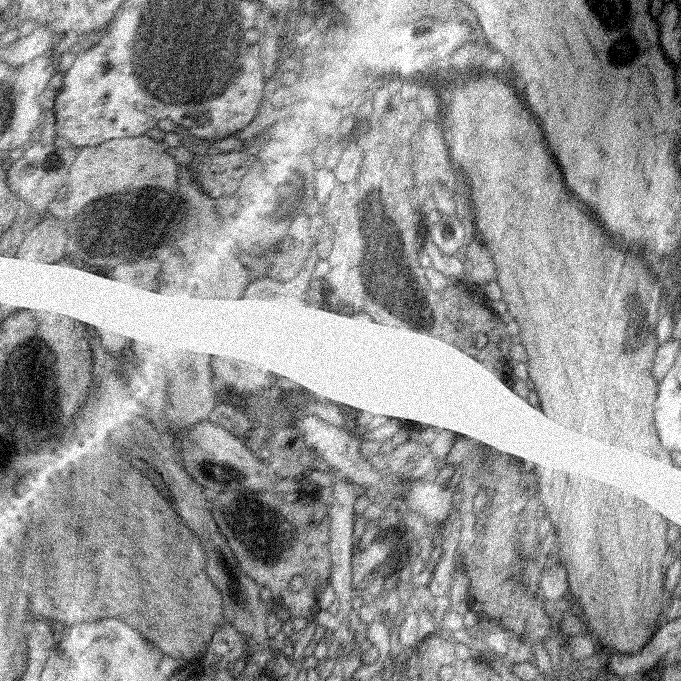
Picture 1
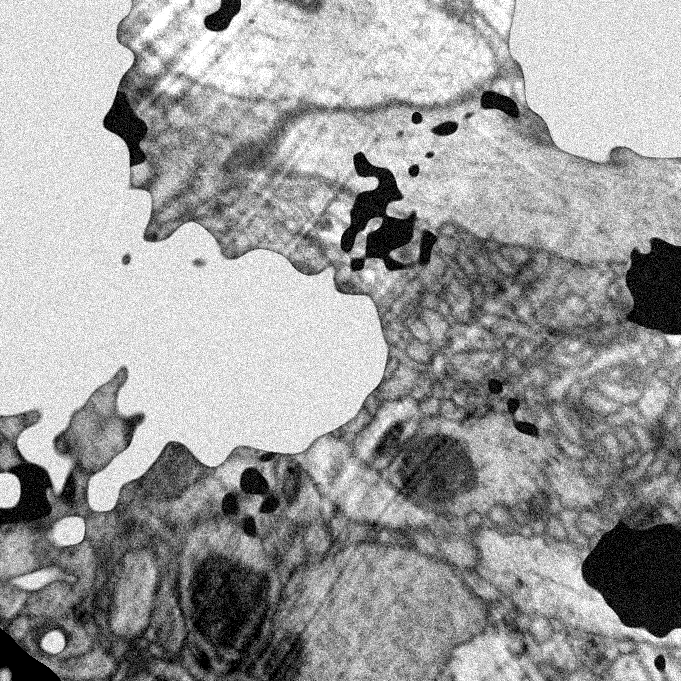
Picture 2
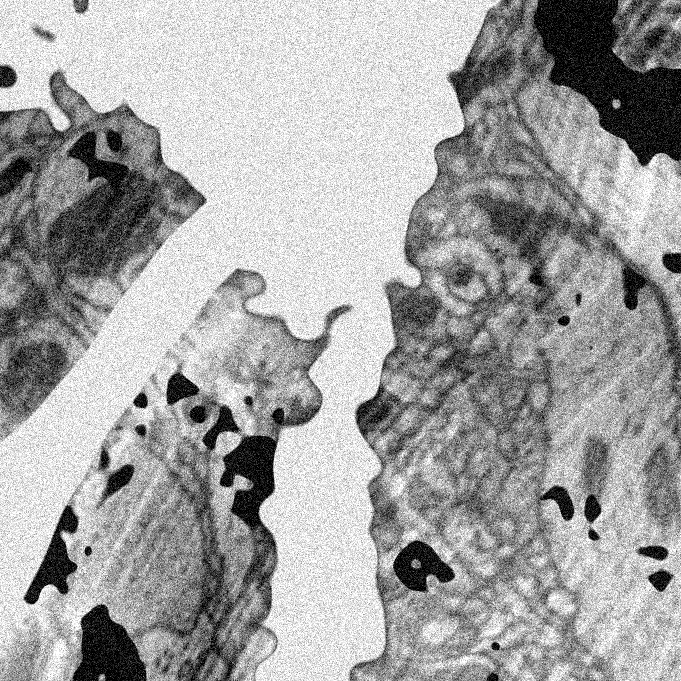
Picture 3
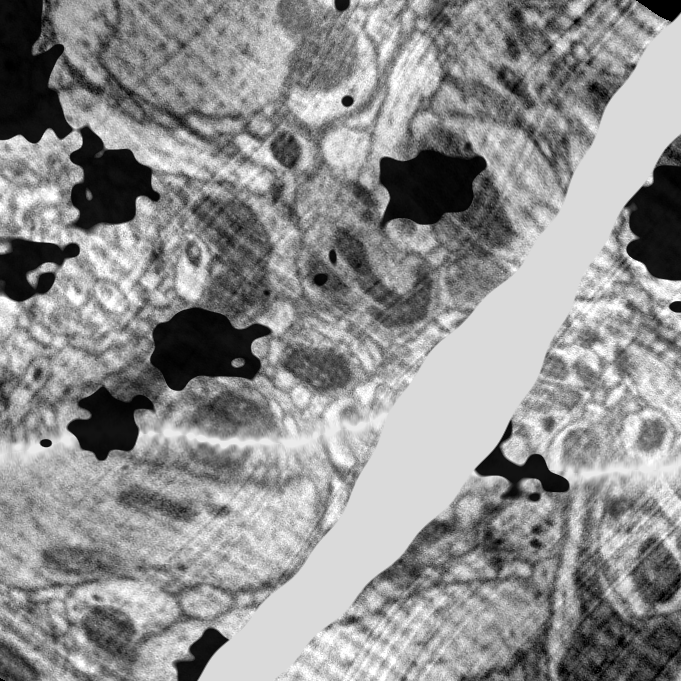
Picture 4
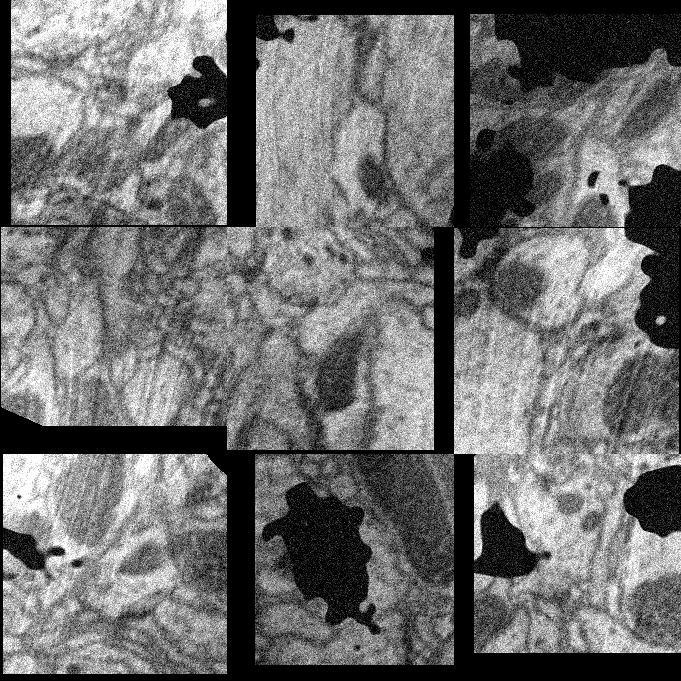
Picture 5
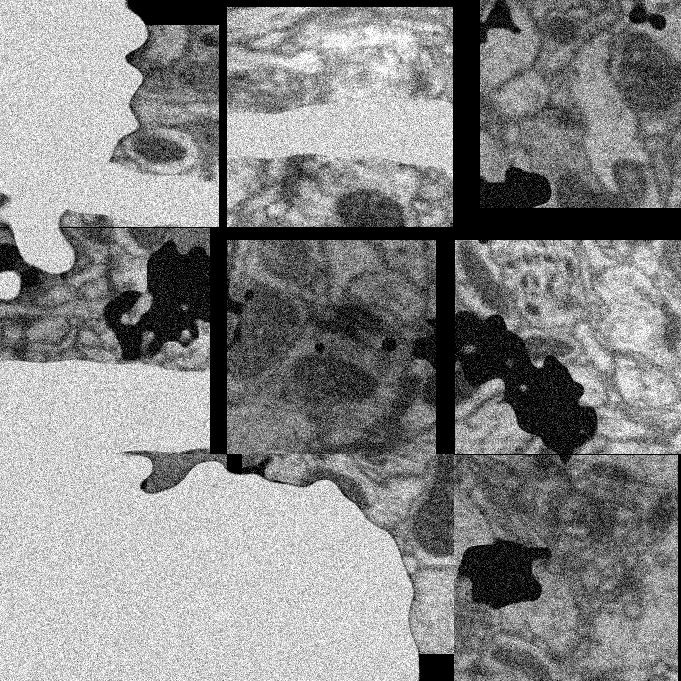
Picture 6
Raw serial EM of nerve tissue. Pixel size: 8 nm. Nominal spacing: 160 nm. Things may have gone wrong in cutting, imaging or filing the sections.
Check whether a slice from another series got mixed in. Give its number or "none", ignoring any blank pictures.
none

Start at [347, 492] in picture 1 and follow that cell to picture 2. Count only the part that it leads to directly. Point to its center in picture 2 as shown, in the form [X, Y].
[573, 488]

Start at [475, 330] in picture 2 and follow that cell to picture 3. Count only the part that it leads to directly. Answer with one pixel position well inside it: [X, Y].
[433, 470]

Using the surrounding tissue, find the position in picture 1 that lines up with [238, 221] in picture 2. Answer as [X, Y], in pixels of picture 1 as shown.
[389, 143]

